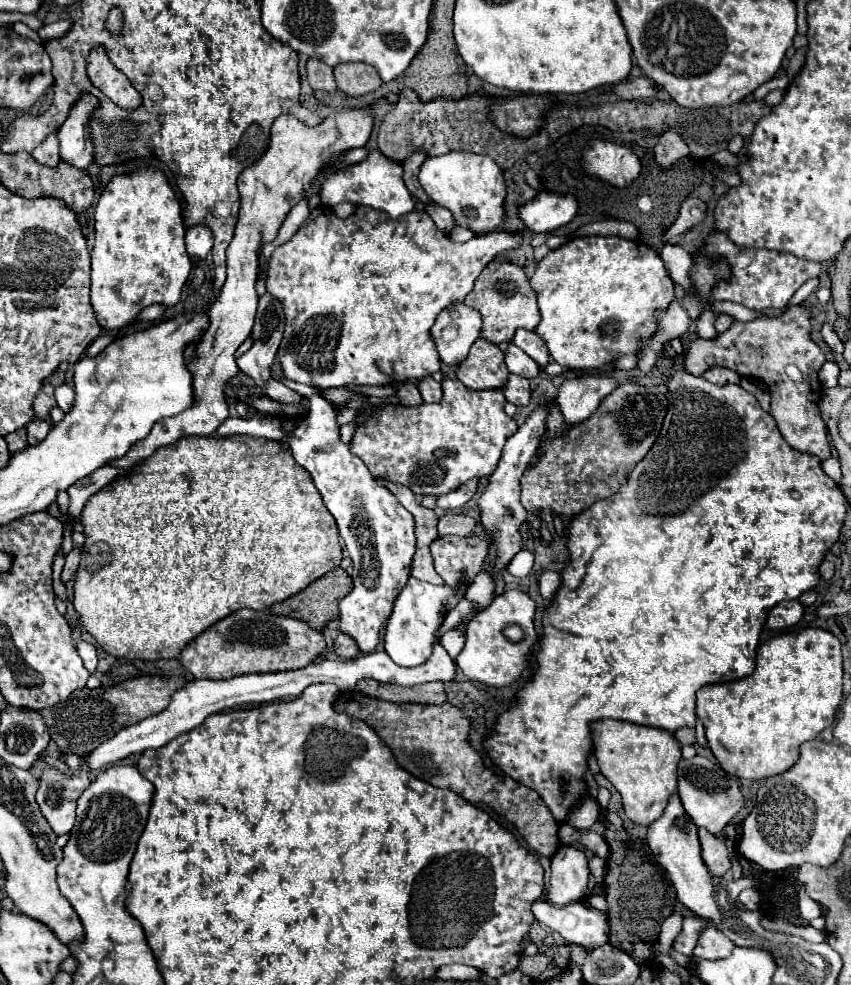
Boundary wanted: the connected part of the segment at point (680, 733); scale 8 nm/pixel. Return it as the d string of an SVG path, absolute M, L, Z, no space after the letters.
M679 728L677 732L675 732L675 738L685 746L685 744L691 744L691 746L695 746L695 728Z

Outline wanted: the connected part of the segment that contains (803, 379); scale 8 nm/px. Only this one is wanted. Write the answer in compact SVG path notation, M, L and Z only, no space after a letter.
M799 304L789 306L775 318L759 316L749 322L733 322L727 332L713 340L697 338L689 344L685 370L693 376L701 376L709 368L723 366L739 376L763 382L771 394L771 416L789 446L825 460L831 456L831 450L827 442L827 428L819 414L823 384L817 376L825 362L825 352L811 340L811 310Z

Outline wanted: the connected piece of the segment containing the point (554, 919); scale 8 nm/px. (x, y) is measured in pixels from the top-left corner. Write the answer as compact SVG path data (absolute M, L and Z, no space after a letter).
M537 900L533 904L535 918L559 932L565 940L585 946L599 948L609 940L609 918L605 912L583 906L583 904L567 904L561 908L551 908L549 904Z

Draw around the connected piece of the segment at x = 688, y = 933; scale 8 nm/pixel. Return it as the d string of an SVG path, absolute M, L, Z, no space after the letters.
M685 916L683 918L683 930L679 932L679 936L673 940L673 950L691 956L693 948L701 936L701 932L711 926L709 920L701 920L701 916Z

